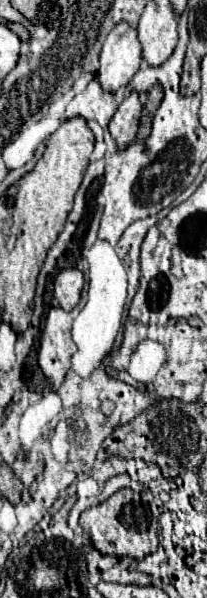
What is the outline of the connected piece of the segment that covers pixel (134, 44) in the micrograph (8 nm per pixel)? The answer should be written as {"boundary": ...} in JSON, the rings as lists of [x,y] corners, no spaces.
{"boundary":[[[127,23],[115,25],[103,43],[99,61],[101,61],[101,67],[97,71],[97,79],[99,79],[103,91],[117,93],[121,87],[127,87],[141,65],[141,45],[137,41],[137,31],[133,27],[129,27]]]}

